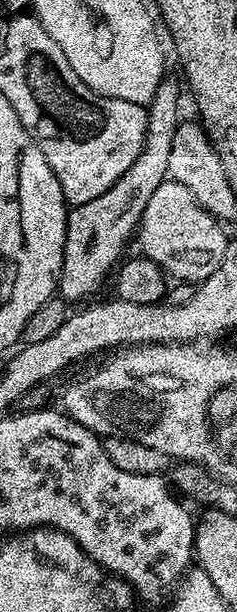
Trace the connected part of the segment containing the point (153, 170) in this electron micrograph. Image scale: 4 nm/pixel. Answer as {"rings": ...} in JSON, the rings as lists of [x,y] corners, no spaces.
{"rings":[[[172,77],[161,81],[159,88],[147,106],[148,133],[143,151],[107,192],[88,203],[69,209],[65,232],[64,261],[58,281],[60,296],[68,302],[79,301],[93,294],[103,283],[107,273],[116,268],[124,256],[127,241],[140,226],[143,208],[151,194],[168,178],[168,156],[175,131],[181,124],[179,118],[179,87]]]}

